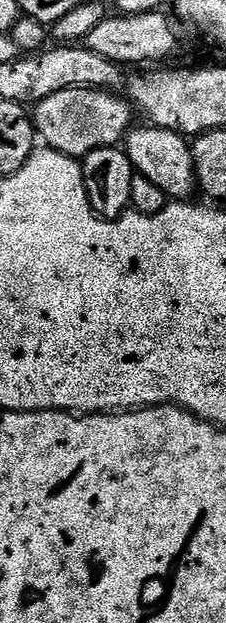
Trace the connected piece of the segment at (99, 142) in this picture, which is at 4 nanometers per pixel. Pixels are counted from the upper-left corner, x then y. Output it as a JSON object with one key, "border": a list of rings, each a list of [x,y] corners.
{"border":[[[70,87],[34,104],[33,122],[38,138],[46,146],[72,157],[82,157],[102,147],[122,144],[133,127],[131,111],[132,104],[126,98],[106,89]]]}

